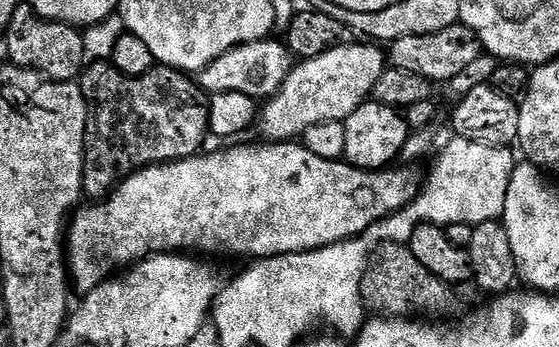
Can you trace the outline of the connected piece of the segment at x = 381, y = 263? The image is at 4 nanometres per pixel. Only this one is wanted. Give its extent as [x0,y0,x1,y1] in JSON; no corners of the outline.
[361,244,453,320]

